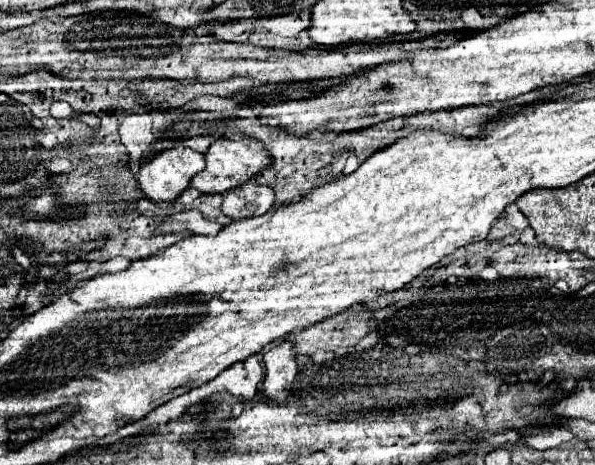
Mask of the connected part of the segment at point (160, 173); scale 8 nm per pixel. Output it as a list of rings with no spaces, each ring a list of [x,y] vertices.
[[[183,143],[167,149],[139,167],[139,187],[151,201],[173,203],[191,179],[205,169],[205,157]]]

